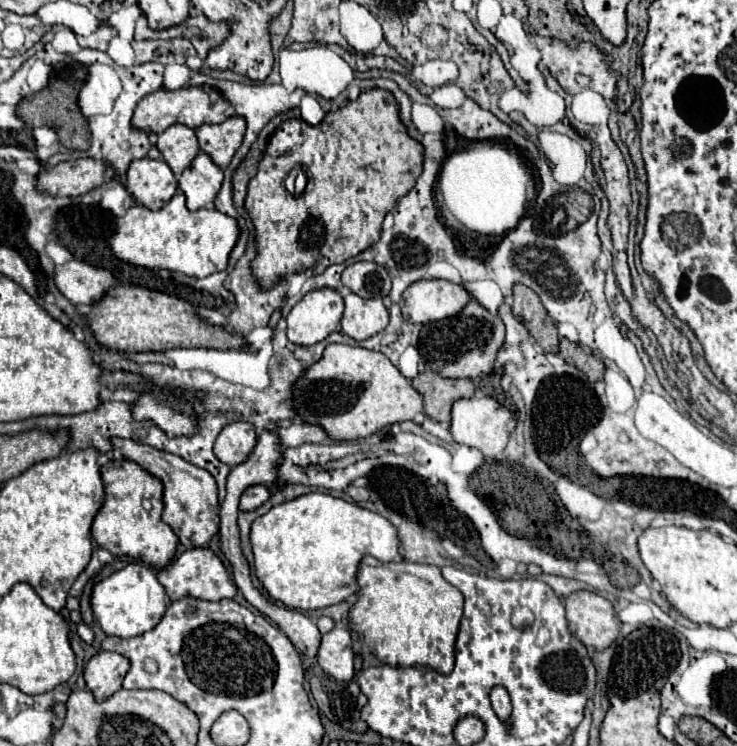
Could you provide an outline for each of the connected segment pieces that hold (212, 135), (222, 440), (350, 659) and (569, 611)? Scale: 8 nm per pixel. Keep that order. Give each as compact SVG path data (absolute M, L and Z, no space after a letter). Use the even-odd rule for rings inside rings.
M230 116L222 124L202 124L196 128L200 150L206 152L220 168L226 168L240 148L246 130L242 116Z
M232 422L218 434L214 454L228 466L236 466L250 456L256 440L258 434L250 422Z
M336 626L332 632L322 636L318 650L318 664L324 674L334 680L350 682L354 678L354 650L350 632L344 626Z
M578 590L566 598L566 618L570 632L578 636L582 644L594 650L608 648L618 638L622 626L622 622L616 622L616 612L612 608L612 602L592 590Z

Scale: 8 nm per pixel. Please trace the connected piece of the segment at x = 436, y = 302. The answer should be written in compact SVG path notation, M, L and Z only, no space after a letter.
M418 280L402 294L402 314L408 322L436 322L462 312L470 294L448 280Z

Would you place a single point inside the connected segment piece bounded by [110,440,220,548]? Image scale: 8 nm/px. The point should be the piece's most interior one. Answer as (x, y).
(191, 507)

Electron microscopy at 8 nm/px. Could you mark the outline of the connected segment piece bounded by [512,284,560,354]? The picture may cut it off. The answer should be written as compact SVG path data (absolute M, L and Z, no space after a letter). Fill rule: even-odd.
M524 284L514 286L514 302L512 302L514 316L522 318L534 340L544 348L544 352L558 352L560 336L554 322L548 318L546 308L538 300L538 294Z

